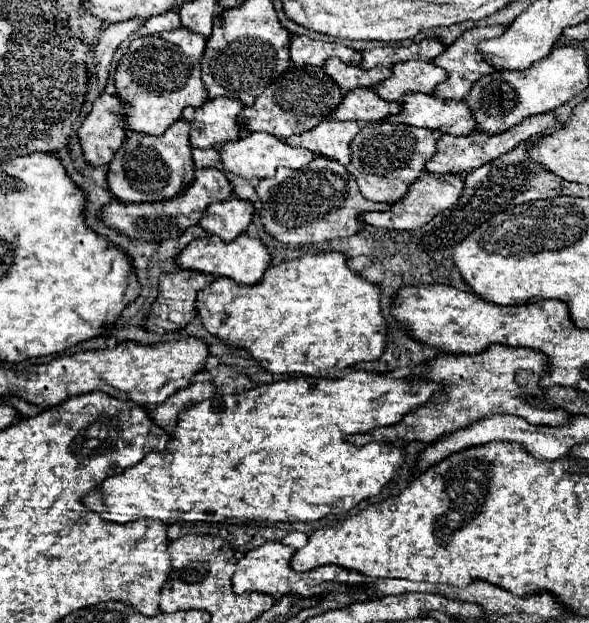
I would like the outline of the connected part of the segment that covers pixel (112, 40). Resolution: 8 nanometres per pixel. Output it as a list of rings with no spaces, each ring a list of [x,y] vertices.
[[[132,19],[132,21],[122,21],[122,23],[114,23],[108,25],[108,29],[100,35],[96,47],[94,47],[94,61],[96,61],[96,77],[100,83],[100,89],[104,91],[106,81],[108,81],[108,69],[110,69],[110,61],[112,61],[112,53],[116,51],[116,47],[130,37],[138,27],[142,27],[142,19]]]

